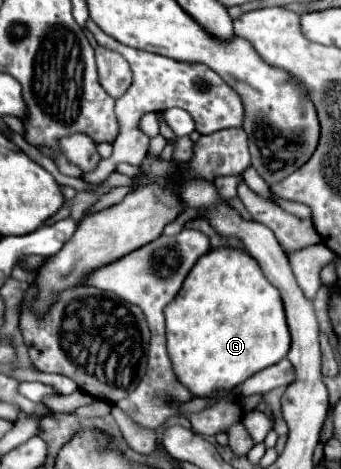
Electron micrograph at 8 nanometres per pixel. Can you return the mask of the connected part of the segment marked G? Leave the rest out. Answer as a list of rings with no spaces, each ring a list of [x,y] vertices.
[[[217,247],[205,253],[193,265],[181,291],[165,309],[167,319],[167,349],[177,373],[177,379],[197,397],[209,395],[215,389],[233,389],[253,373],[279,363],[289,347],[291,335],[285,321],[285,309],[279,291],[265,279],[261,267],[249,253],[237,247]]]

